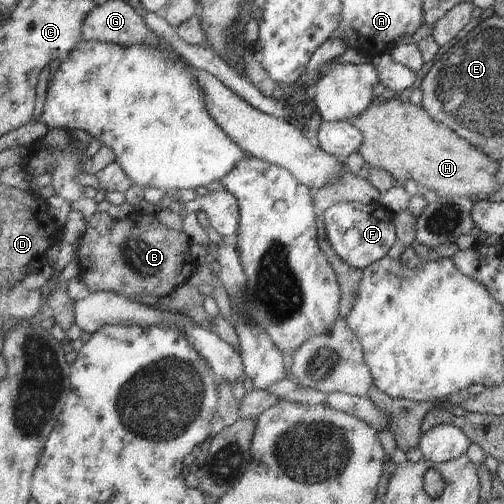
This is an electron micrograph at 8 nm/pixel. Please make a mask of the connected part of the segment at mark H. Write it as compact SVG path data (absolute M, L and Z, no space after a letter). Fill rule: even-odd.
M398 95L384 103L376 103L374 100L361 116L355 117L351 122L364 136L364 141L358 150L359 154L371 168L387 171L396 182L405 184L409 180L414 180L420 190L432 190L438 198L466 196L472 199L482 199L502 188L502 185L496 181L496 174L499 170L498 161L458 137L458 134L444 124L436 123L421 106L402 102Z

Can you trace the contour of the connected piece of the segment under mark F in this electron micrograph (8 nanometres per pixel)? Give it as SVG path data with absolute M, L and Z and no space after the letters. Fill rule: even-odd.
M378 201L368 205L346 202L337 203L324 211L322 222L325 225L328 243L336 255L349 266L362 271L370 264L387 256L396 242L395 216L396 214L384 208Z

